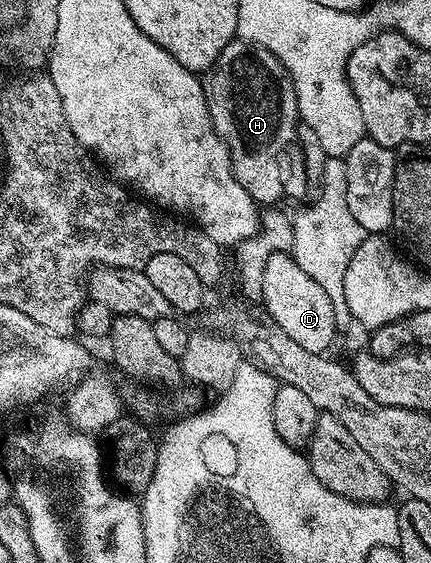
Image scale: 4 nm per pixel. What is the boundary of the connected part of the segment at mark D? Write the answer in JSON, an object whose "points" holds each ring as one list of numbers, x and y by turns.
{"points":[[288,252,273,253,267,259,263,267,260,300,265,303,264,312,267,316,279,327,283,327,283,331,291,335,299,347,303,347,303,351,324,354,333,336,338,336,331,299,327,299,323,287,319,287,319,283,315,283,315,279,311,279,311,275,307,275,307,271,303,271,303,267,299,267]]}

